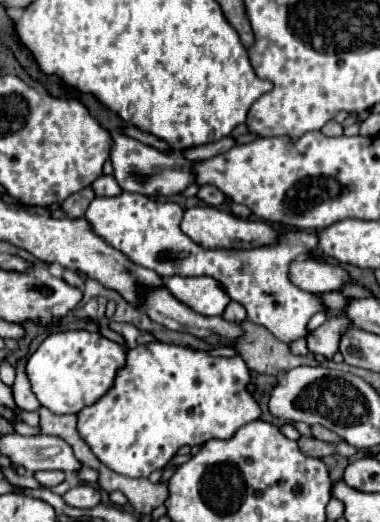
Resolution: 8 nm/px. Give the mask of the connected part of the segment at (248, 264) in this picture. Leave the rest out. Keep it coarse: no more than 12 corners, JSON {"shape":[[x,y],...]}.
{"shape":[[123,192],[85,212],[111,248],[171,276],[211,276],[291,344],[326,309],[289,280],[317,232],[209,250],[179,204]]}

